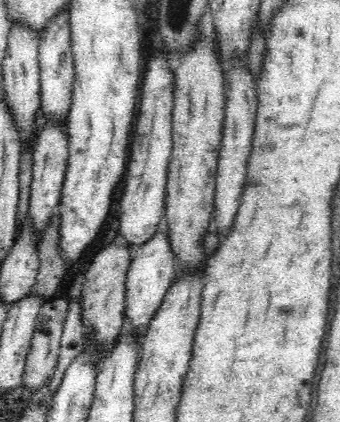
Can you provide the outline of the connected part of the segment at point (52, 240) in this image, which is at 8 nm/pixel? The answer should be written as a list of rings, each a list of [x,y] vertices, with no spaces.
[[[57,206],[51,215],[50,225],[38,245],[39,269],[32,293],[41,296],[43,303],[53,302],[53,299],[56,299],[55,293],[59,291],[60,279],[64,275],[62,252],[58,247],[61,240],[59,227],[61,216]]]

